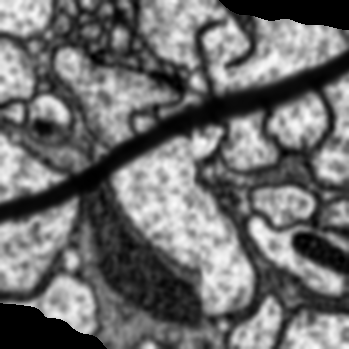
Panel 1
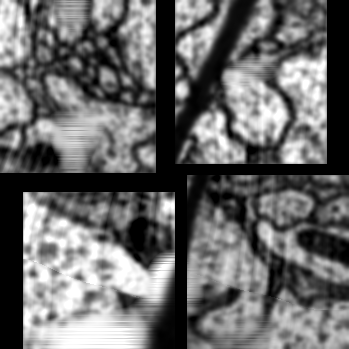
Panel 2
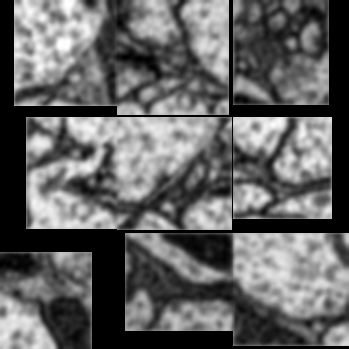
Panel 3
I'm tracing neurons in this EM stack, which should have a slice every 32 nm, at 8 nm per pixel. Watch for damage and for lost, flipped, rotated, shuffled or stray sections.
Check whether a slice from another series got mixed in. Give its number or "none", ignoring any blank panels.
none

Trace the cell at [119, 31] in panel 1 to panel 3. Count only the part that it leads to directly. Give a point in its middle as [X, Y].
[310, 37]

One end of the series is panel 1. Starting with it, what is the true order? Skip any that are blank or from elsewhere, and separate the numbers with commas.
1, 2, 3

